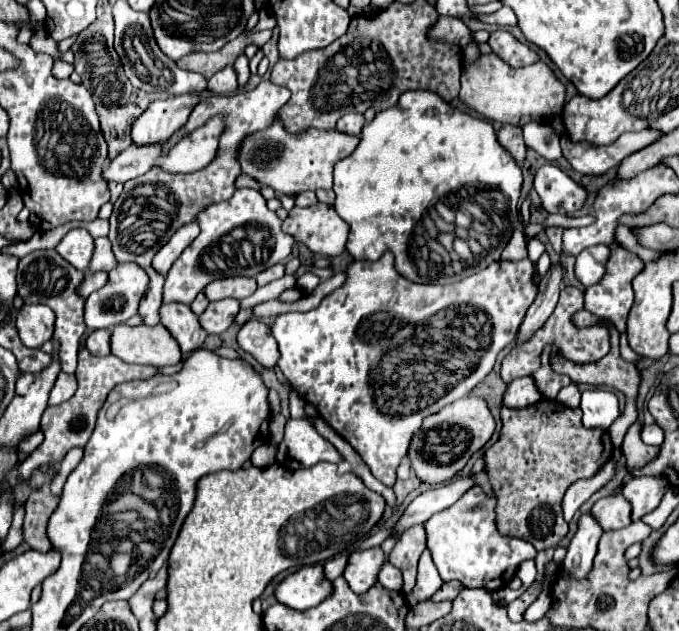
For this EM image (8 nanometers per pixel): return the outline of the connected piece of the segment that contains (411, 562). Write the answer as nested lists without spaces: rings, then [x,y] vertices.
[[[417,525],[399,537],[395,549],[389,555],[389,561],[403,573],[405,593],[413,589],[415,575],[417,575],[417,561],[423,551],[425,551],[425,531],[423,531],[423,525]]]

